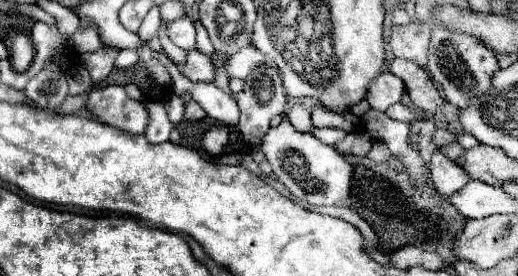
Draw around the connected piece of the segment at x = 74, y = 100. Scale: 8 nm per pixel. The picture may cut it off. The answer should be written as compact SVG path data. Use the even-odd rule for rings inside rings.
M83 92L79 96L67 96L67 100L59 108L55 108L55 112L57 114L79 114L85 108L87 98L89 98L89 92Z

